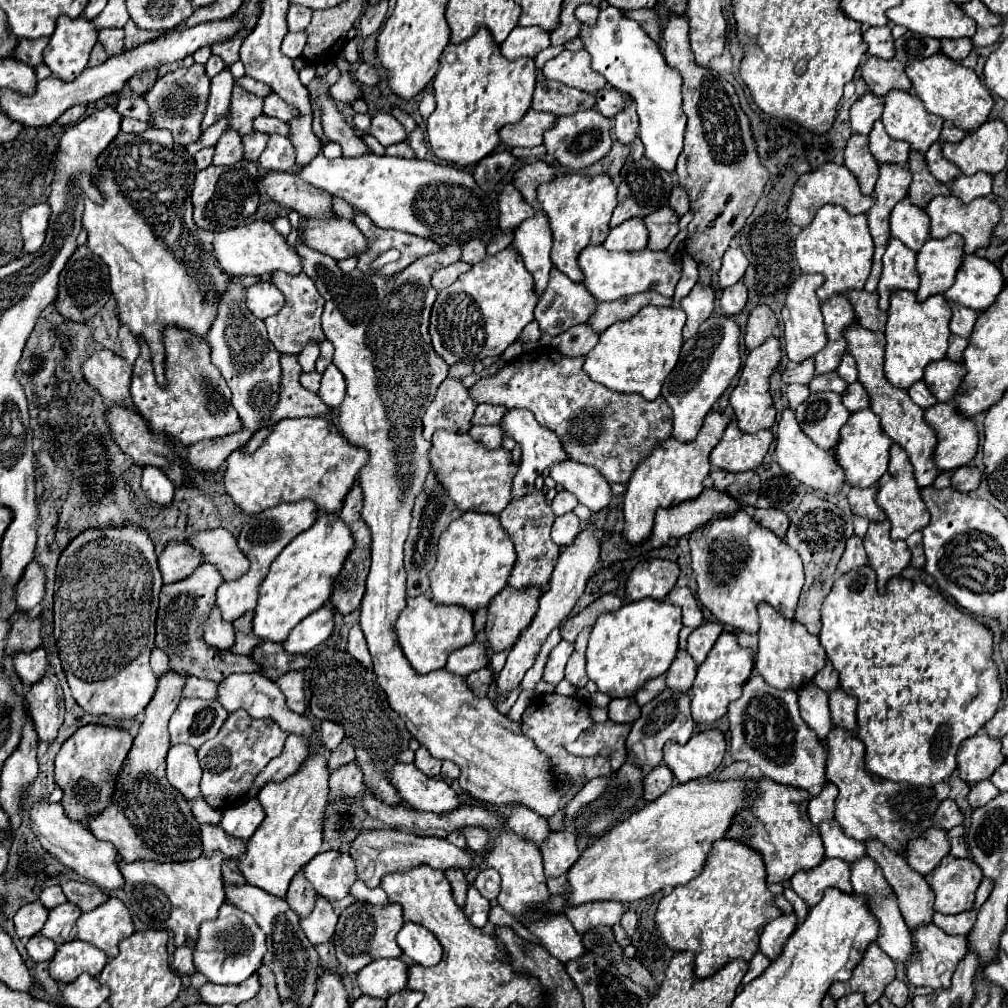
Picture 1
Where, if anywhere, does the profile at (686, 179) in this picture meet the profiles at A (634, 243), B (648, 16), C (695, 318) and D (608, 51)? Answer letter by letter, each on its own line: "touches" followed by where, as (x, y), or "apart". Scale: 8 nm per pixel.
A: apart
B: touches (661, 37)
C: touches (703, 286)
D: touches (682, 103)

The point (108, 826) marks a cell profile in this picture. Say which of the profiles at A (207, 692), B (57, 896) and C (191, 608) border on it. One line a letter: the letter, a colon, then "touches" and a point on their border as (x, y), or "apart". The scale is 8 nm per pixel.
A: touches (182, 686)
B: apart
C: touches (178, 672)

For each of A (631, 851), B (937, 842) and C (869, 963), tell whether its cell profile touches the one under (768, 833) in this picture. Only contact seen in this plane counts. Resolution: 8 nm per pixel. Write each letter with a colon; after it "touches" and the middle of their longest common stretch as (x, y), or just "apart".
A: touches (734, 815)
B: apart
C: apart

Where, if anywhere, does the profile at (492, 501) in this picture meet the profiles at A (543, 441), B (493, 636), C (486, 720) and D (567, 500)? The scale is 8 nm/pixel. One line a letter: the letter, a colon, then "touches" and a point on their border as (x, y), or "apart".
A: touches (512, 482)
B: apart
C: touches (428, 456)
D: apart

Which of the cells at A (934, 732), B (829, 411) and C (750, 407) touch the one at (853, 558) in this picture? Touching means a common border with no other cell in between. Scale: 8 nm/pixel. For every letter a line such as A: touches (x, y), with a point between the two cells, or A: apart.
A: touches (852, 570)
B: apart
C: apart

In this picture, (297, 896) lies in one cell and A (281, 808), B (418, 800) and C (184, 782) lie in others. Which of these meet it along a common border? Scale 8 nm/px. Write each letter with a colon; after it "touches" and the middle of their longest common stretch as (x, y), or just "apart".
A: touches (291, 881)
B: apart
C: apart

